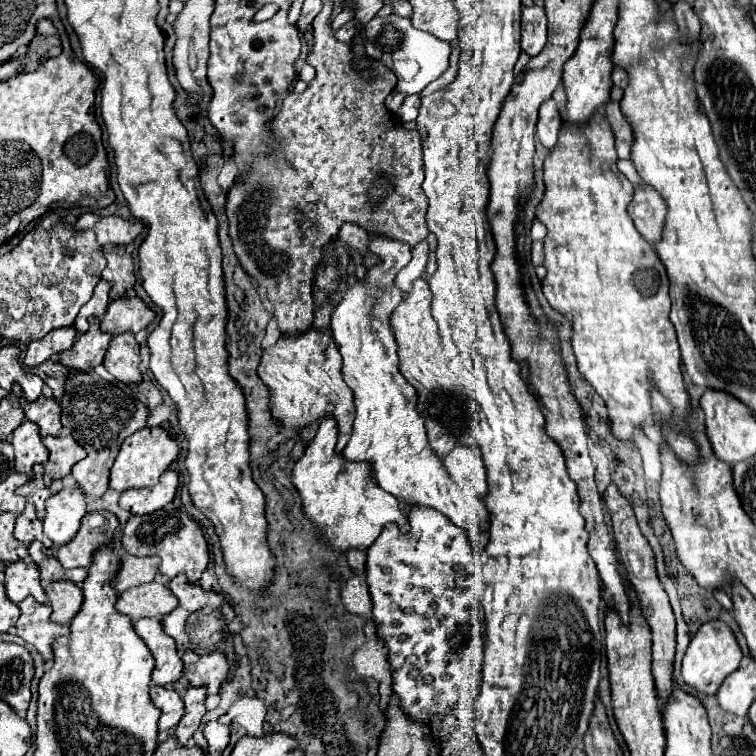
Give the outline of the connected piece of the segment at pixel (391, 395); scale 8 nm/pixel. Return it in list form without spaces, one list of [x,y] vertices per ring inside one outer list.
[[[371,236],[369,250],[379,256],[381,262],[367,270],[367,280],[363,284],[357,282],[347,290],[345,298],[331,314],[331,332],[339,346],[339,354],[343,356],[343,378],[353,390],[357,408],[353,434],[343,456],[349,462],[371,464],[373,480],[407,506],[433,508],[453,524],[459,524],[459,528],[467,532],[473,552],[479,554],[485,548],[485,542],[479,542],[479,538],[489,534],[489,512],[479,498],[463,498],[465,486],[475,492],[473,484],[455,484],[449,478],[443,460],[429,446],[423,418],[417,412],[417,394],[399,374],[397,344],[393,340],[389,316],[401,302],[403,292],[395,288],[393,280],[411,260],[411,246],[383,236]]]

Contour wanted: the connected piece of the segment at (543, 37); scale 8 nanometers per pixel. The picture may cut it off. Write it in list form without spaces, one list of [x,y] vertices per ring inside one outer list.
[[[543,6],[523,8],[521,14],[521,50],[537,56],[547,42],[547,18]]]

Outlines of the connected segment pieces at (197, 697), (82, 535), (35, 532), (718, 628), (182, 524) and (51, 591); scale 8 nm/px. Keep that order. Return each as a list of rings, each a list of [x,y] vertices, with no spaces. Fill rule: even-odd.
[[[189,686],[183,700],[185,700],[185,716],[181,718],[181,722],[175,728],[175,736],[179,740],[179,744],[187,744],[187,740],[193,736],[193,732],[199,728],[201,718],[205,716],[205,698],[207,698],[207,690]]]
[[[107,510],[97,512],[97,514],[101,514],[101,518],[103,518],[103,522],[99,526],[89,524],[91,514],[87,514],[81,520],[81,528],[79,528],[77,536],[71,542],[59,546],[55,558],[61,562],[63,568],[77,568],[77,566],[85,566],[87,568],[91,564],[91,560],[93,560],[93,552],[99,546],[103,546],[103,544],[113,540],[113,532],[119,526],[117,516],[107,512]]]
[[[31,502],[17,516],[17,522],[15,522],[15,538],[19,542],[23,542],[23,544],[31,544],[33,540],[41,540],[43,542],[43,552],[47,556],[53,556],[53,542],[43,534],[43,522],[37,520],[35,506]]]
[[[709,620],[693,636],[693,640],[685,652],[685,658],[683,658],[681,674],[683,674],[685,682],[689,686],[693,686],[695,690],[699,690],[703,694],[715,694],[719,690],[719,686],[723,684],[723,680],[739,668],[739,662],[741,662],[741,648],[739,648],[731,628],[721,620]]]
[[[157,510],[149,516],[131,516],[121,532],[121,544],[133,556],[159,556],[159,570],[169,578],[175,578],[179,572],[185,572],[189,582],[199,582],[201,574],[209,564],[207,540],[199,524],[191,520],[183,510]]]
[[[61,580],[61,582],[47,584],[45,592],[47,592],[49,604],[53,608],[53,612],[51,612],[53,622],[69,624],[83,604],[81,588],[69,580]]]

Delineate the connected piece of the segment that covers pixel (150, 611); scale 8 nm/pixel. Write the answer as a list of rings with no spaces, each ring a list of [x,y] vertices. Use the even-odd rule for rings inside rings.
[[[149,582],[149,584],[141,584],[119,594],[115,608],[133,620],[139,620],[145,616],[161,620],[165,614],[173,612],[177,604],[179,600],[173,596],[167,584]]]

